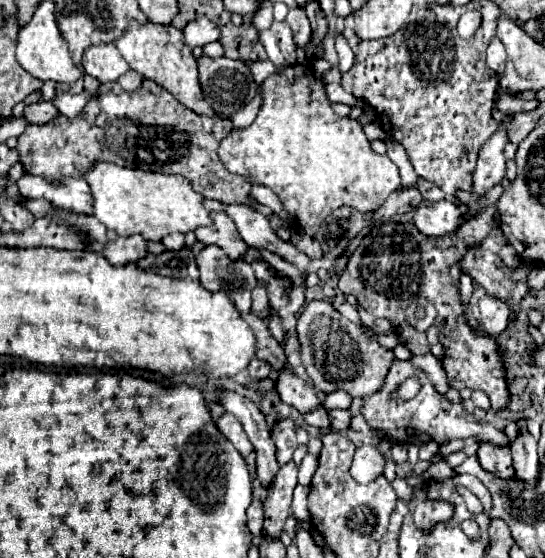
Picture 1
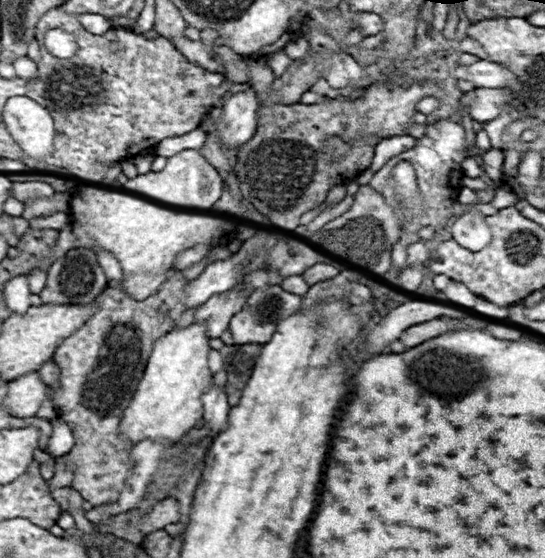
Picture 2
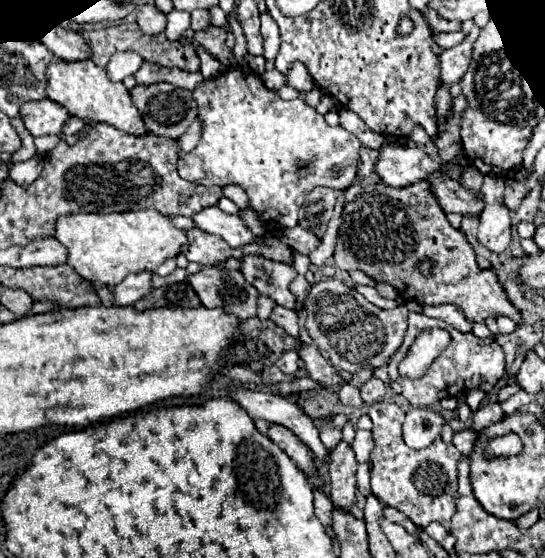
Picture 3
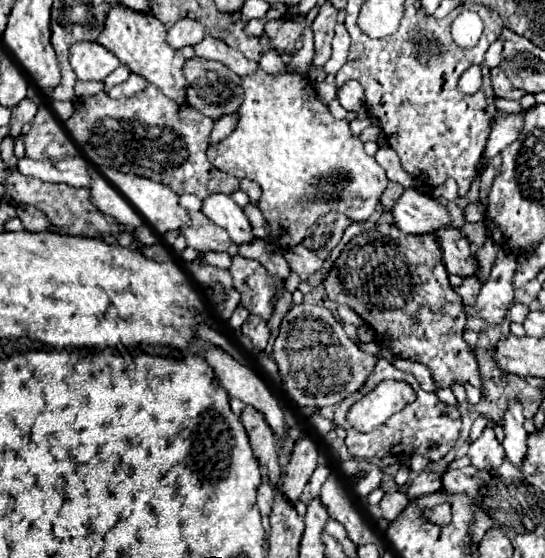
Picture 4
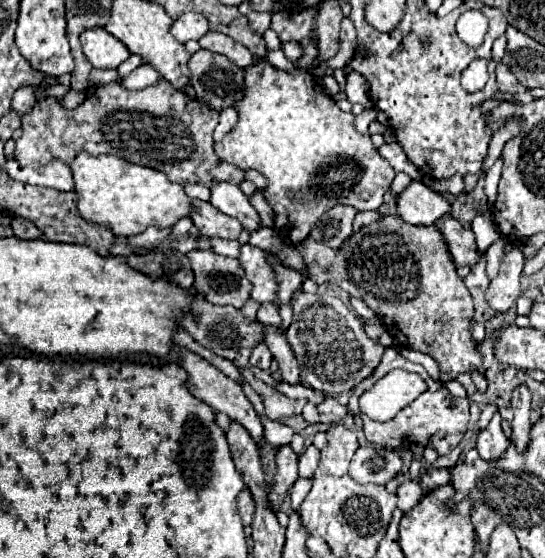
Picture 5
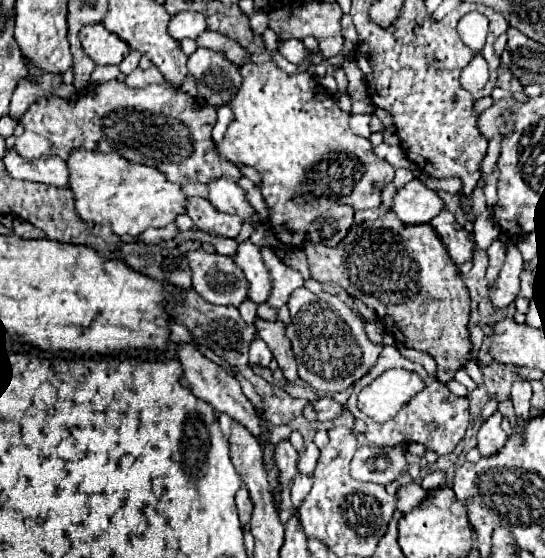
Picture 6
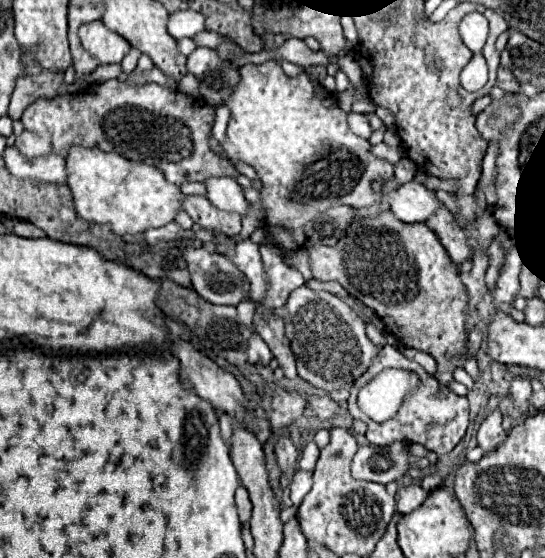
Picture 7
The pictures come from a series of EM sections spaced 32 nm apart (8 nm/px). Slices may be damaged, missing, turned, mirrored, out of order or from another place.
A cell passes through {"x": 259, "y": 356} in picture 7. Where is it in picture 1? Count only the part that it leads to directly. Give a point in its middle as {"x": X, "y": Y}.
{"x": 260, "y": 370}

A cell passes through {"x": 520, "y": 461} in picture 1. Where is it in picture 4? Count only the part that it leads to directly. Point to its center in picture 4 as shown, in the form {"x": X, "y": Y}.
{"x": 516, "y": 438}

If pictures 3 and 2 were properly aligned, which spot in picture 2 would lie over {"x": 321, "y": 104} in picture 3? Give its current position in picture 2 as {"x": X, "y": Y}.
{"x": 139, "y": 165}

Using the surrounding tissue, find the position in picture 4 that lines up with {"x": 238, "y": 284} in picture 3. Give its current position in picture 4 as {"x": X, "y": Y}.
{"x": 224, "y": 284}

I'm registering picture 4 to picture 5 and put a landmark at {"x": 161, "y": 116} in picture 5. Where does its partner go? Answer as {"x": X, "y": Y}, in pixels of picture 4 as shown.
{"x": 152, "y": 123}

